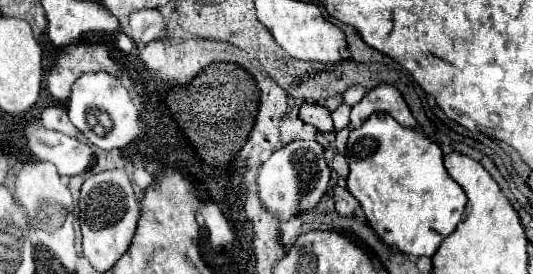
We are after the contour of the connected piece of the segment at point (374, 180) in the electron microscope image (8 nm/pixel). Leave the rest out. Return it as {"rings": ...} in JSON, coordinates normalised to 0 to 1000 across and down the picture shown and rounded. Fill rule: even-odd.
{"rings":[[[698,416],[672,474],[657,482],[649,533],[649,584],[657,606],[649,686],[675,737],[687,803],[702,832],[702,847],[724,891],[743,891],[758,927],[811,934],[829,876],[867,803],[874,759],[874,708],[863,672],[856,672],[848,642],[841,642],[829,577],[829,547],[799,489],[777,467],[758,467],[728,416]]]}

